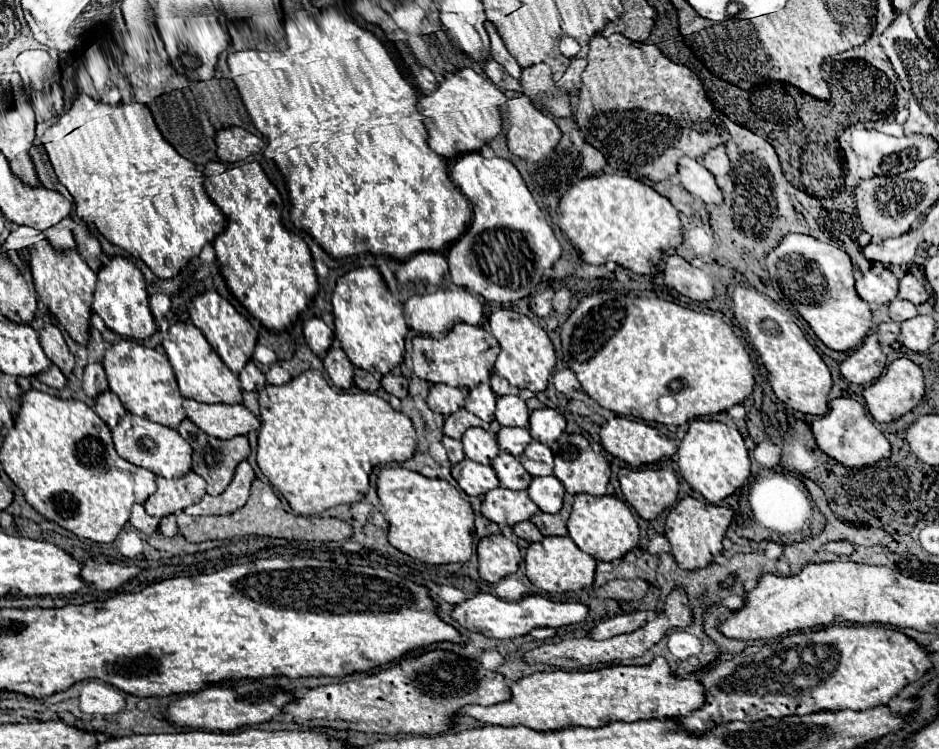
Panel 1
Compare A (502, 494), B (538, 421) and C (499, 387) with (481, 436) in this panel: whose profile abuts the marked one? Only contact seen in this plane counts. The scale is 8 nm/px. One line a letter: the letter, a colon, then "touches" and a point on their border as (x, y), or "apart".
A: apart
B: apart
C: apart

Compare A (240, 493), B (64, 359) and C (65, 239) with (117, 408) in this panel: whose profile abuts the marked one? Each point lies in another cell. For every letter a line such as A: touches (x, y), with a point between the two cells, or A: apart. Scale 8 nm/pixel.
A: apart
B: apart
C: apart

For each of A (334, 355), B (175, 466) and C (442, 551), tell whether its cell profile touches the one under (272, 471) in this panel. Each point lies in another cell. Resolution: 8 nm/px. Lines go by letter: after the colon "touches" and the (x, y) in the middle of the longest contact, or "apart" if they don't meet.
A: touches (333, 384)
B: apart
C: touches (381, 466)

